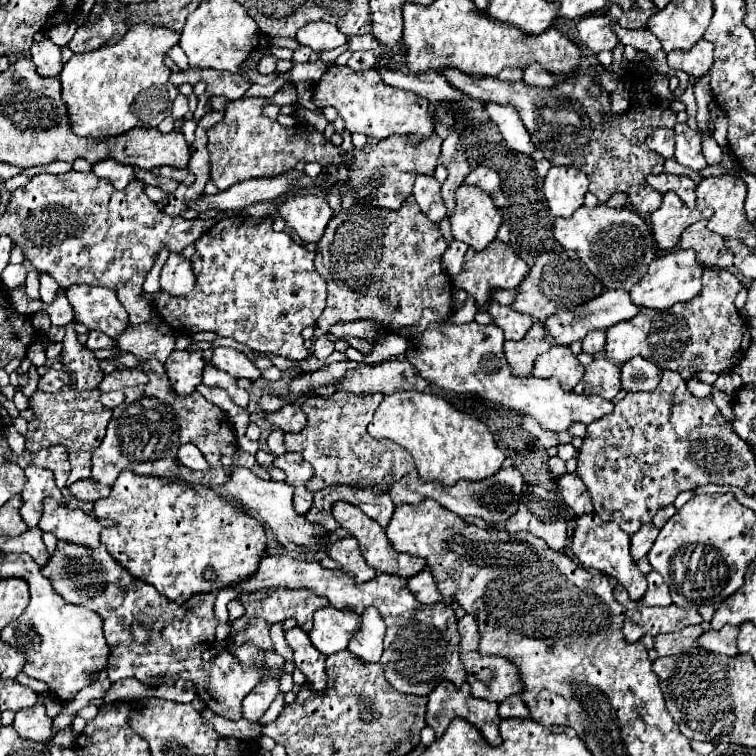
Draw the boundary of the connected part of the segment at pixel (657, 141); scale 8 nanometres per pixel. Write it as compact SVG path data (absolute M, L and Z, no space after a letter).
M661 128L649 136L647 146L649 146L649 150L653 150L665 158L671 158L675 152L675 132Z

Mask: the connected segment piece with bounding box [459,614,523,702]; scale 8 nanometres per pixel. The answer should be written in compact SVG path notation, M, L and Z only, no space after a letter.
M465 614L459 620L459 634L461 634L461 662L465 664L465 670L469 674L467 682L471 686L473 696L489 700L489 702L503 702L513 694L521 694L523 690L523 682L521 682L521 674L519 668L505 656L481 656L479 654L479 628L477 628L477 620L473 614Z

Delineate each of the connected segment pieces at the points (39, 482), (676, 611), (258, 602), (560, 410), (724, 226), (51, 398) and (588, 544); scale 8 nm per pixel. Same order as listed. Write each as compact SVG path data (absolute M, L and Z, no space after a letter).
M27 466L25 476L27 476L27 484L21 492L23 494L21 516L29 528L35 528L43 514L43 500L55 498L57 502L63 502L63 494L55 486L53 472L49 472L49 470L43 470L37 466Z
M631 604L627 618L625 618L625 624L623 624L623 634L625 634L627 642L637 642L645 634L657 636L657 634L675 632L685 626L701 624L701 622L703 622L703 618L697 612L697 608L683 610L683 608L677 608L675 604L671 604L669 608L639 606L633 612L633 604Z
M267 588L267 590L243 594L239 600L247 612L245 612L245 616L233 620L233 630L241 630L249 624L251 618L261 616L269 624L283 622L287 618L295 618L299 622L299 626L305 632L309 632L313 626L315 610L331 606L329 600L325 600L305 588L299 588L299 590Z
M431 322L419 336L409 338L405 356L431 384L459 394L477 394L505 408L519 410L527 416L533 416L545 430L551 432L569 430L575 422L583 422L587 426L593 420L599 420L601 416L613 412L611 400L593 394L587 396L567 392L561 388L557 378L515 378L509 372L509 364L503 352L503 330L497 324L483 326L477 322Z
M739 176L703 178L697 186L697 206L711 206L715 210L709 220L709 230L725 238L737 236L744 240L749 230L753 230L743 208L745 196L747 186Z
M73 322L65 326L65 338L63 338L63 370L71 374L69 386L66 386L61 392L55 394L47 394L37 390L31 400L29 400L29 408L35 414L35 420L29 422L29 430L27 430L27 450L29 452L37 452L41 448L49 448L55 444L63 444L69 452L69 462L71 462L71 476L69 476L69 484L77 482L77 480L85 480L91 478L91 452L101 444L103 436L105 436L105 428L113 416L111 410L107 410L101 402L99 402L99 390L97 384L101 382L105 374L101 372L99 360L94 356L93 352L79 344L77 334L73 330Z
M587 514L577 518L577 528L573 532L573 546L571 546L575 558L579 560L581 566L599 570L605 576L613 576L619 584L623 584L629 592L629 598L633 602L639 602L647 590L647 580L645 574L637 568L635 560L629 554L629 536L621 532L619 522L603 522L597 514Z

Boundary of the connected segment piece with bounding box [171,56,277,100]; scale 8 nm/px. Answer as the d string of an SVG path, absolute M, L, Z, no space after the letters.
M259 56L247 58L245 64L241 64L239 72L235 72L235 74L233 72L217 72L217 70L209 70L209 68L205 68L205 70L203 68L189 68L183 72L171 72L171 82L175 86L179 86L185 82L197 84L199 80L205 80L211 96L221 94L227 100L239 100L253 84L269 84L277 78L275 72L269 76L259 74L257 64L259 64Z

